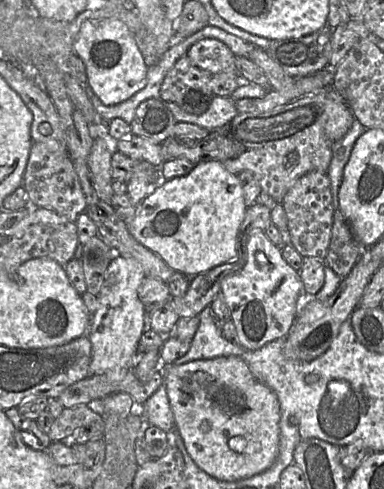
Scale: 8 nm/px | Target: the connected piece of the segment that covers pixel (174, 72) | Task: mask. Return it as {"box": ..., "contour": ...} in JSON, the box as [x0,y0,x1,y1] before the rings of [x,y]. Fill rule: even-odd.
{"box":[160,55,214,115],"contour":[[[187,55],[180,57],[167,73],[160,89],[160,99],[177,104],[183,111],[201,115],[214,95],[212,74],[191,63]]]}

